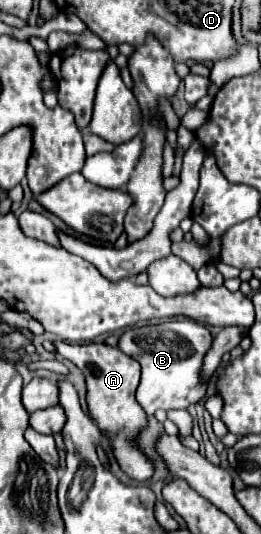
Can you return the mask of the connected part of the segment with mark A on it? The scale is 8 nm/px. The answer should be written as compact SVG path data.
M64 340L54 342L58 348L58 354L74 362L84 378L86 378L86 404L88 414L94 420L94 424L100 428L102 436L110 440L112 454L122 468L124 474L128 474L132 480L144 482L154 476L154 462L146 458L140 448L136 448L136 440L140 432L148 426L148 416L140 408L140 404L134 398L134 392L140 382L140 364L120 352L118 348L110 348L102 342L86 342L86 344L70 344Z

